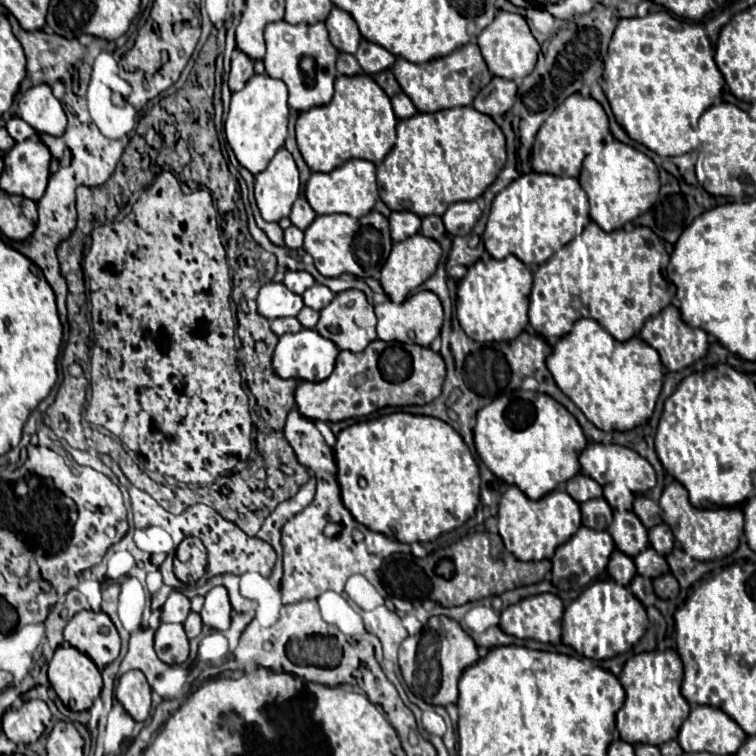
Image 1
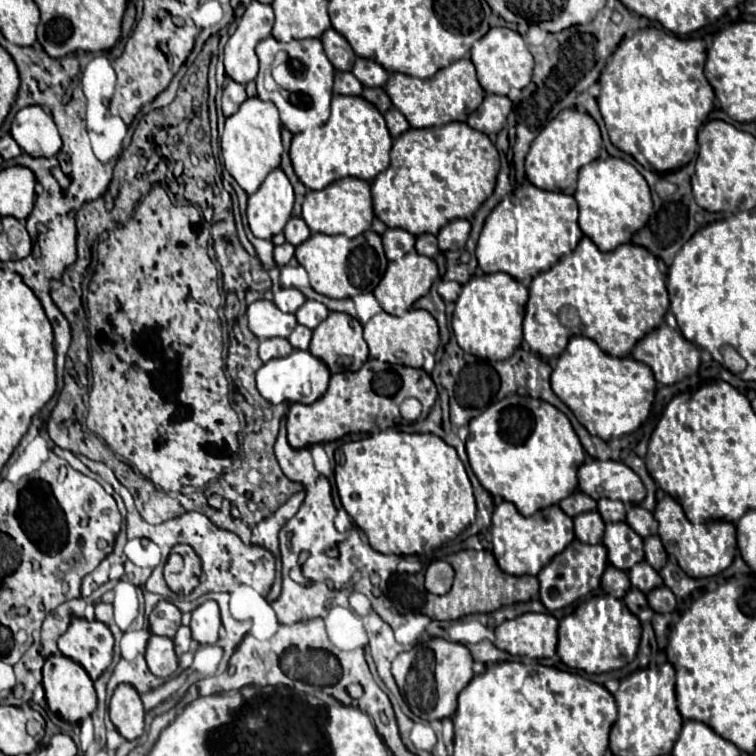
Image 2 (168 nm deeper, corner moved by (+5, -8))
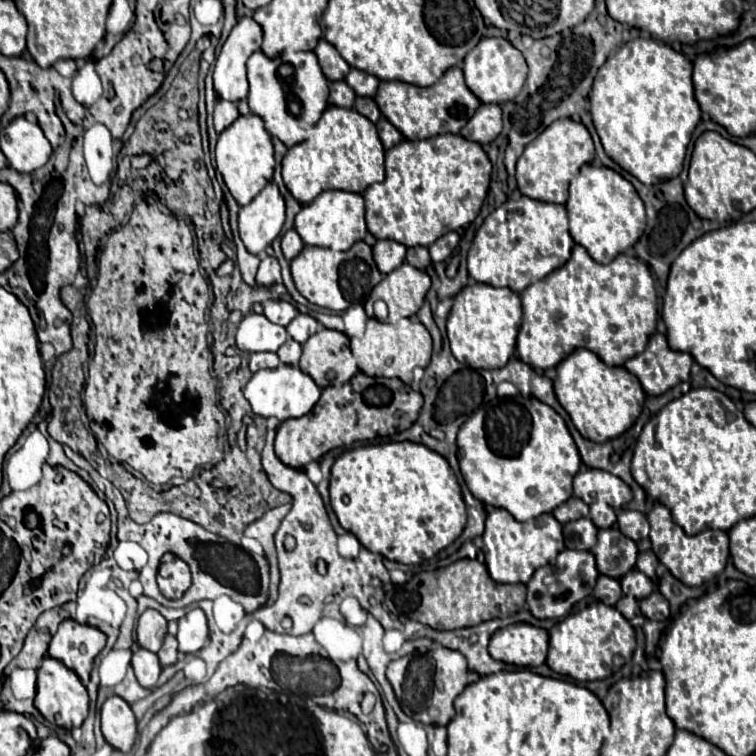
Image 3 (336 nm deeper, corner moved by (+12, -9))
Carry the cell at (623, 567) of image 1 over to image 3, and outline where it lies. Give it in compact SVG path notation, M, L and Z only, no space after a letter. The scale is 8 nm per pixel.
M600 576L598 582L596 582L596 588L594 588L594 598L608 604L608 606L614 606L622 596L622 590L620 590L620 582L614 580L614 578L604 578Z

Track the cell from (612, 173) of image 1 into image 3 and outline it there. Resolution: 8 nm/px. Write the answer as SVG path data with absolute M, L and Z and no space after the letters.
M584 164L570 182L570 198L566 202L570 236L576 244L584 246L588 254L600 262L610 264L618 254L630 250L646 226L645 205L634 186L610 168L594 168Z

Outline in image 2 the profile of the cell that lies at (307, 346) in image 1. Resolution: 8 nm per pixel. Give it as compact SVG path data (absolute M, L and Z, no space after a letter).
M293 349L287 357L275 357L257 371L257 389L269 403L313 403L325 391L329 383L329 369L327 365L303 349Z

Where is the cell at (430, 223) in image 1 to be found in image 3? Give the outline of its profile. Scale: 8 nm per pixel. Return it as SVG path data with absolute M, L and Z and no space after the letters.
M422 246L408 248L408 252L406 252L406 262L412 264L414 268L418 268L418 270L424 270L424 268L430 264L428 248L422 248Z

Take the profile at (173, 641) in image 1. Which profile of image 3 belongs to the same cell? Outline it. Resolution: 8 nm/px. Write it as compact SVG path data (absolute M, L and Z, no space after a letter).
M140 646L132 648L132 668L134 668L138 684L144 688L154 688L160 672L162 672L160 662L156 662L156 654L152 654L150 650L144 650Z

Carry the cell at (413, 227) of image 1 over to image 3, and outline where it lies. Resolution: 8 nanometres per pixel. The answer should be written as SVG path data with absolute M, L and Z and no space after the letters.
M378 240L374 244L374 262L382 274L396 270L406 258L406 246L394 240Z

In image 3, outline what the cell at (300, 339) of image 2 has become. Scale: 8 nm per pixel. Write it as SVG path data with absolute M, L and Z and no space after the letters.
M288 338L284 342L284 346L280 346L280 350L278 350L278 358L280 358L280 362L284 362L288 366L298 366L300 352L302 352L302 346L298 342L292 342L292 338Z

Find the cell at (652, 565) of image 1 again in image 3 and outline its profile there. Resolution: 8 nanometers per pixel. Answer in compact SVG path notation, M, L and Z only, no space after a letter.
M632 570L632 574L626 574L620 580L620 584L622 584L622 590L626 596L634 596L638 600L646 598L654 590L654 582L646 574L642 574L640 570Z

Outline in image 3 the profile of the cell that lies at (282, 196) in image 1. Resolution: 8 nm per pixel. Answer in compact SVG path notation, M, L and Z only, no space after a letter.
M270 182L248 206L240 208L238 226L246 250L254 256L274 242L284 226L284 200L274 182Z

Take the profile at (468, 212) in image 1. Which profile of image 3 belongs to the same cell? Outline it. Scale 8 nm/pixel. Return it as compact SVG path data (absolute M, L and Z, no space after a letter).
M448 232L448 234L444 234L442 238L438 238L438 240L428 248L432 262L444 262L444 260L454 252L458 240L460 240L460 238L458 238L456 232Z

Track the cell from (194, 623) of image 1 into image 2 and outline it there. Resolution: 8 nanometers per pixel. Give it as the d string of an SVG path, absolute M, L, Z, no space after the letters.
M179 627L177 629L177 635L173 637L173 643L175 643L175 653L177 655L183 655L185 651L189 651L189 645L191 645L191 629L189 627Z

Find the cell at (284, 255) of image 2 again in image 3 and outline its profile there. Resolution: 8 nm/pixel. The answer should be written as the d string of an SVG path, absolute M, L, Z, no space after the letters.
M266 256L262 262L260 262L260 268L258 268L258 274L256 274L256 284L258 288L268 288L272 284L280 284L282 278L280 278L280 264L274 256Z

